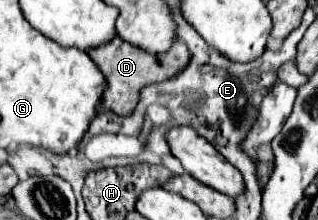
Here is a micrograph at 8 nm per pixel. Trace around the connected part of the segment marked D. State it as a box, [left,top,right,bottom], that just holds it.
[86,37,188,115]

